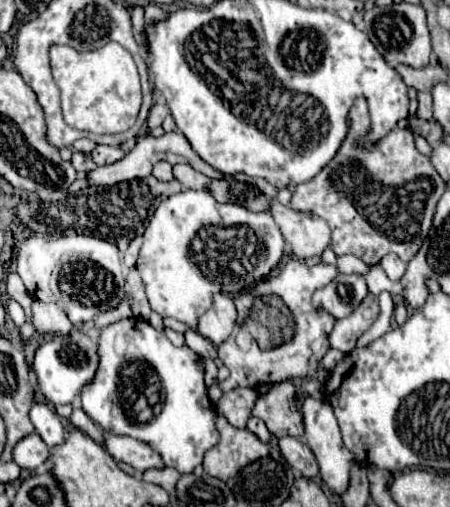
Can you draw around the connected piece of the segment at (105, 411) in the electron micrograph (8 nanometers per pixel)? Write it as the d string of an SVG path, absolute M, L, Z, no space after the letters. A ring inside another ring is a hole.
M121 319L101 329L97 337L99 367L95 379L83 387L93 395L85 409L95 423L117 435L129 435L133 439L145 441L155 449L167 467L175 467L181 475L189 475L201 461L203 455L217 445L219 433L215 427L215 409L207 397L207 387L203 381L203 363L195 351L187 345L175 347L161 331L151 327L145 319ZM131 389L145 389L149 393L159 393L163 405L161 413L151 417L147 423L137 423L127 417L121 407L121 395Z

